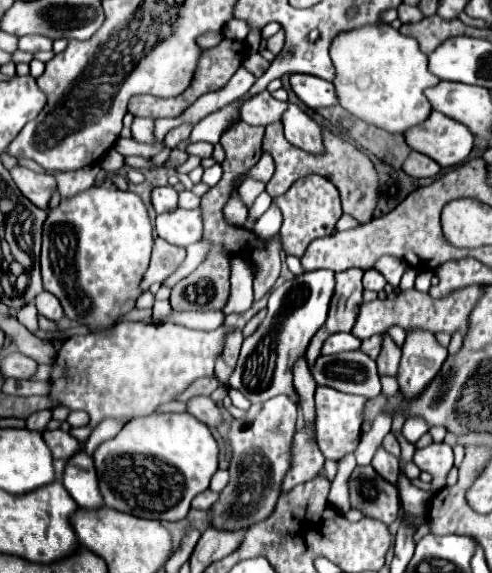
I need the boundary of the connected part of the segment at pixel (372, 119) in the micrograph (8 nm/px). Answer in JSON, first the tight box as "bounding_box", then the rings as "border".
{"bounding_box":[329,25,441,133],"border":[[[365,25],[335,35],[329,55],[335,67],[333,85],[337,101],[357,119],[389,133],[403,133],[427,119],[431,105],[423,91],[441,79],[427,69],[427,55],[421,53],[413,37],[401,35],[391,25]]]}

